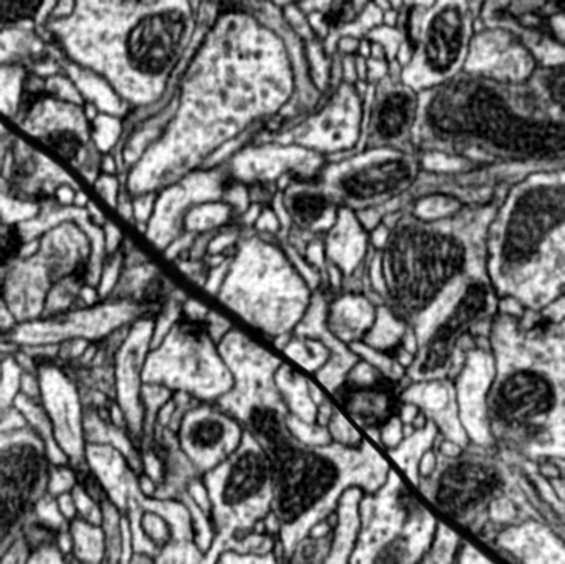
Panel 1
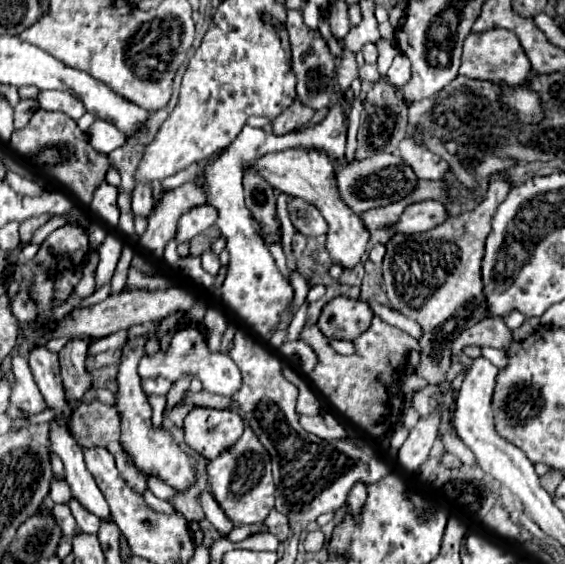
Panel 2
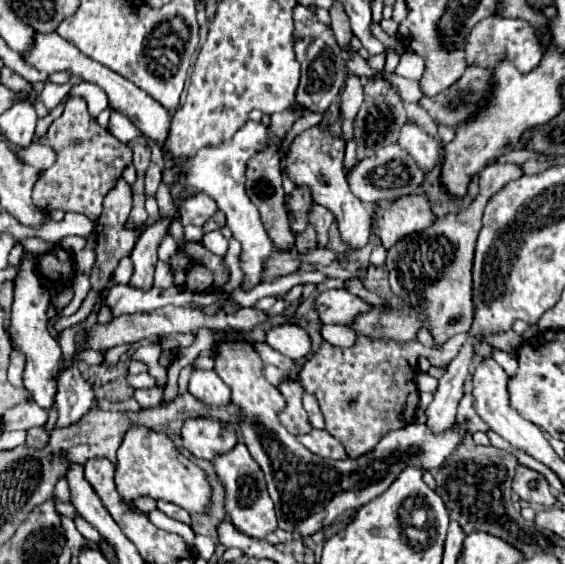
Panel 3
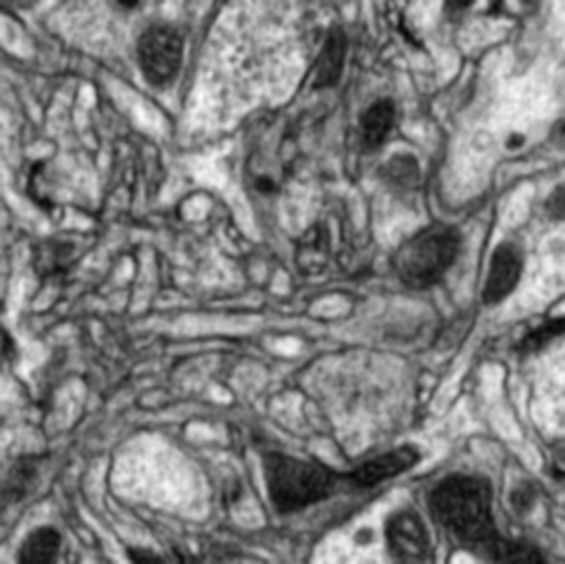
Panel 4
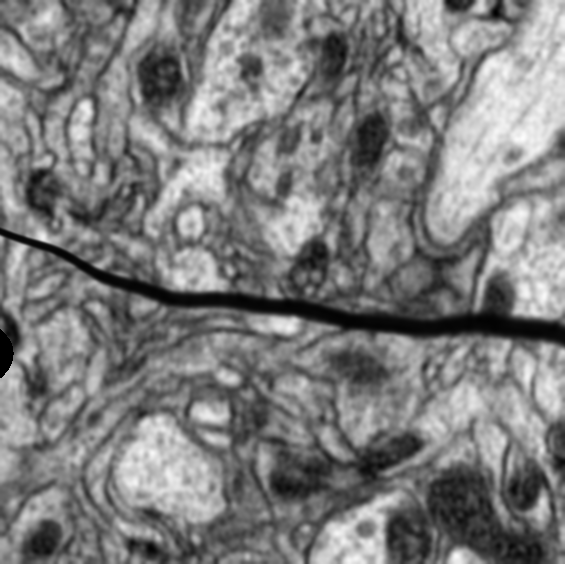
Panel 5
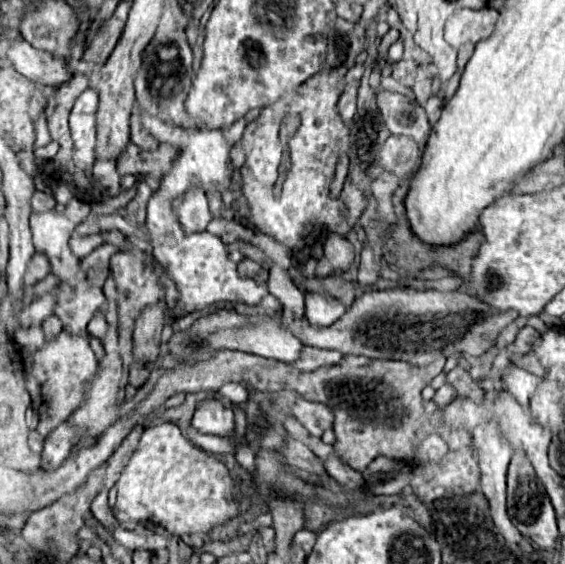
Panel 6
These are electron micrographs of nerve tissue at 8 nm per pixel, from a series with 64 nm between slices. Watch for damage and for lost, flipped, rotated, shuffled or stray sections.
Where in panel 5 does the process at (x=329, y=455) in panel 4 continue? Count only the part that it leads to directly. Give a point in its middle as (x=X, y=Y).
(x=330, y=440)

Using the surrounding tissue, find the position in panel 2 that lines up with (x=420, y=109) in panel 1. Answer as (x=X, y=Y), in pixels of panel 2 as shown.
(x=415, y=116)

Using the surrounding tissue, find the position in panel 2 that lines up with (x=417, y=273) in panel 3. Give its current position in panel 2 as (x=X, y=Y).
(x=417, y=276)

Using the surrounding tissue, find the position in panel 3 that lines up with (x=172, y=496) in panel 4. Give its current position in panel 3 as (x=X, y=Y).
(x=183, y=498)

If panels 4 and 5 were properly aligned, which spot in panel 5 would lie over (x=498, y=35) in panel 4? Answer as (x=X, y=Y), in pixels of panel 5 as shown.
(x=497, y=40)

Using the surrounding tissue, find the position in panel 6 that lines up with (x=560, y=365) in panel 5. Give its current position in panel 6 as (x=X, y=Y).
(x=554, y=382)

